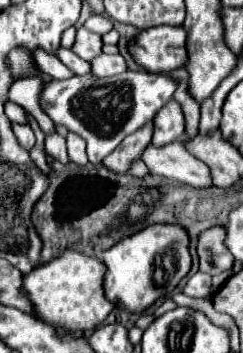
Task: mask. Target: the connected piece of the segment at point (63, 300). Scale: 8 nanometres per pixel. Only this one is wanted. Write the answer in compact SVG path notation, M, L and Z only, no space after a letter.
M64 250L50 262L38 264L30 274L24 276L24 288L34 306L34 314L44 318L46 324L76 332L98 328L98 324L102 324L116 308L116 304L104 296L104 270L102 260L76 250Z

